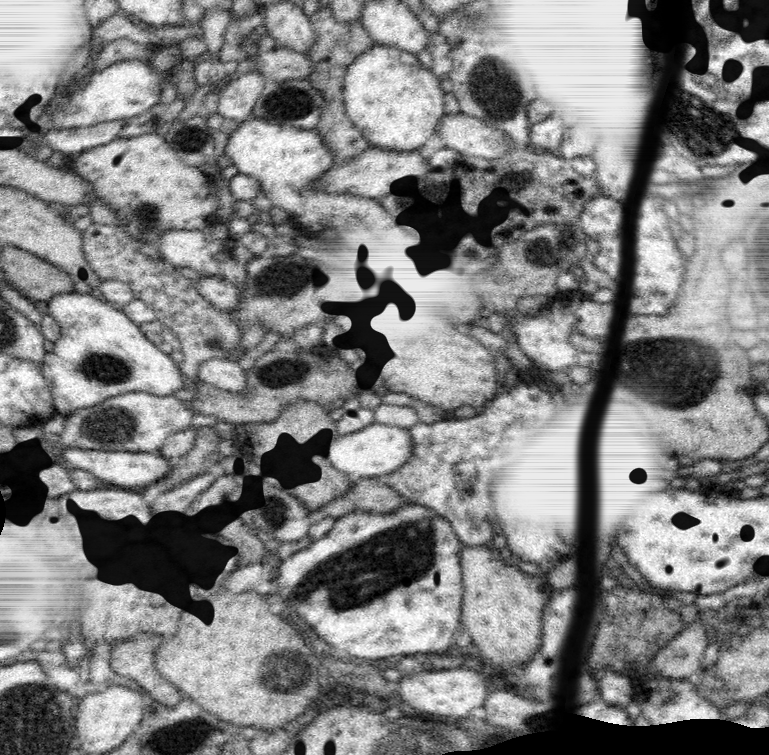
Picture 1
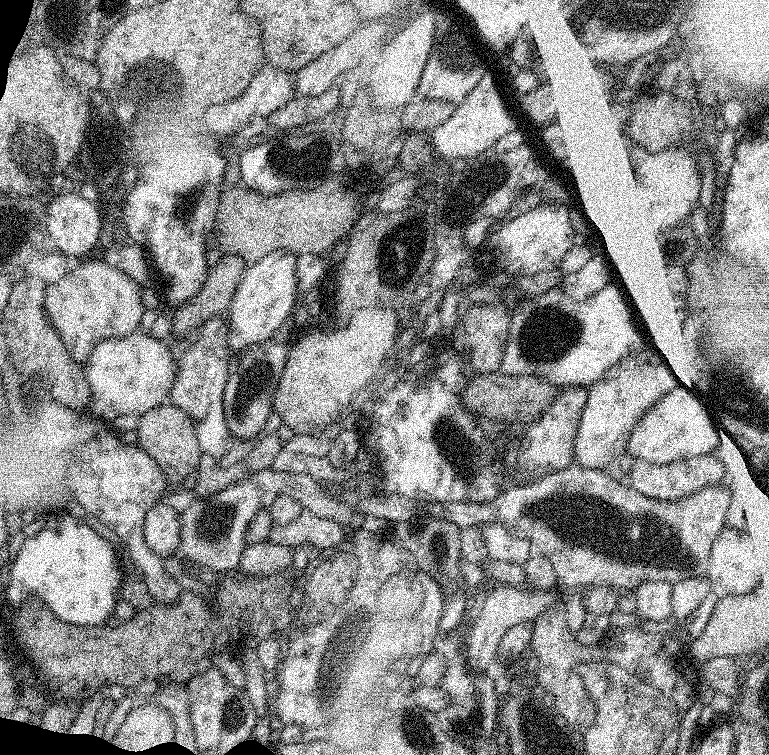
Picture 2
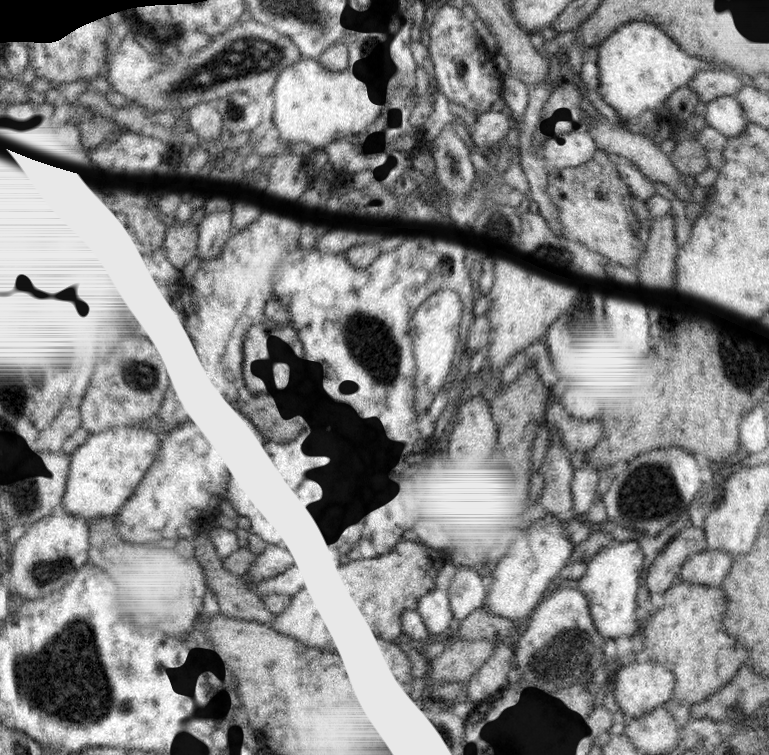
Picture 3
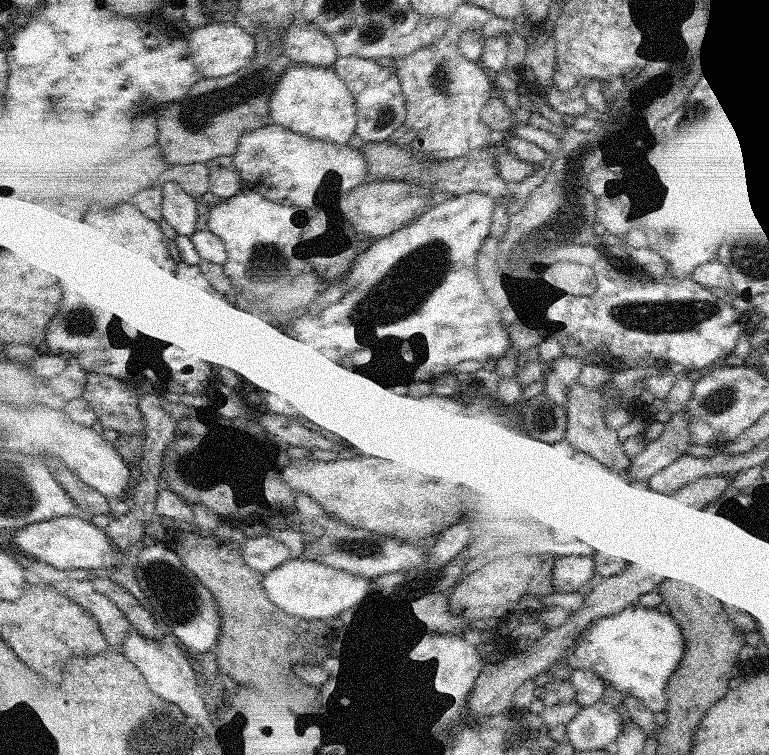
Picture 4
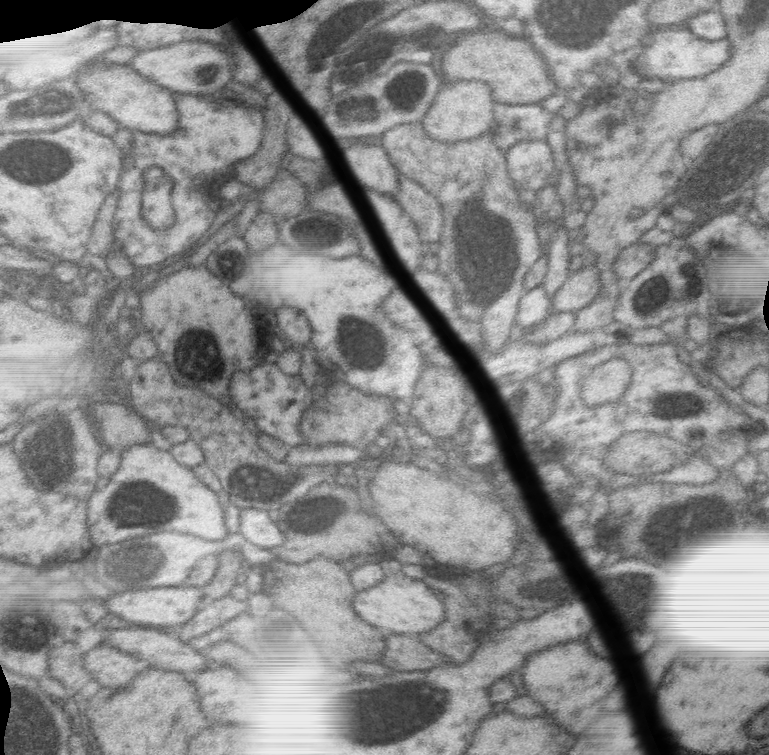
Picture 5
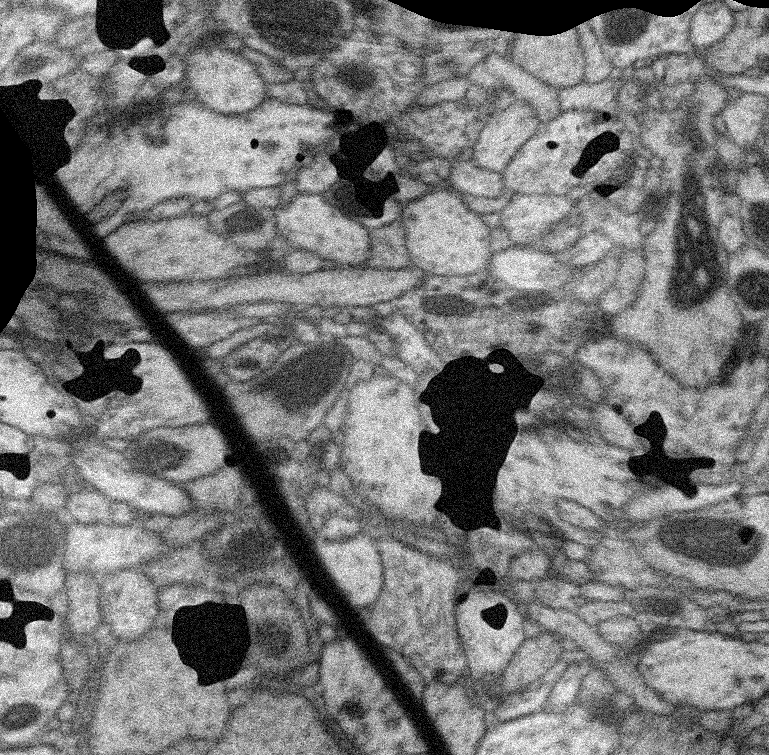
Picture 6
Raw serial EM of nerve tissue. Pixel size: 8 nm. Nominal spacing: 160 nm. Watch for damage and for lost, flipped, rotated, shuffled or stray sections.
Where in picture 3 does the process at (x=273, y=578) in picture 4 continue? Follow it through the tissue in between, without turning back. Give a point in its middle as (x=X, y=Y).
(x=627, y=321)

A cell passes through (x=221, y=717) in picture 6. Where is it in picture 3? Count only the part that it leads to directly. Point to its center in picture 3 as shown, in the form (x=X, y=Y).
(x=688, y=635)

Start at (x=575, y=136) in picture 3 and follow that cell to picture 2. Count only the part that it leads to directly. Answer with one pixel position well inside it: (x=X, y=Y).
(x=162, y=531)

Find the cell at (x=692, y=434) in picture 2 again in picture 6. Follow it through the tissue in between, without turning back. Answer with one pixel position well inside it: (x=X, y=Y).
(x=443, y=240)

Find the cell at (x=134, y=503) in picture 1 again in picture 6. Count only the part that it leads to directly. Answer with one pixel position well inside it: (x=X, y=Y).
(x=106, y=547)

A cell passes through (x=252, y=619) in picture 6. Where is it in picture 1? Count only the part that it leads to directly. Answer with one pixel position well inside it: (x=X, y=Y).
(x=250, y=549)

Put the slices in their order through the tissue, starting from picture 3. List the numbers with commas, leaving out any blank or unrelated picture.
3, 4, 2, 5, 1, 6

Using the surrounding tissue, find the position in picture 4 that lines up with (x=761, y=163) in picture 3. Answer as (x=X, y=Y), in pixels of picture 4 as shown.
(x=546, y=740)

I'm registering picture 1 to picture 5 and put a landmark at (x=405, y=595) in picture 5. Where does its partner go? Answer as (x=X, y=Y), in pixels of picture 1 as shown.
(x=397, y=438)

